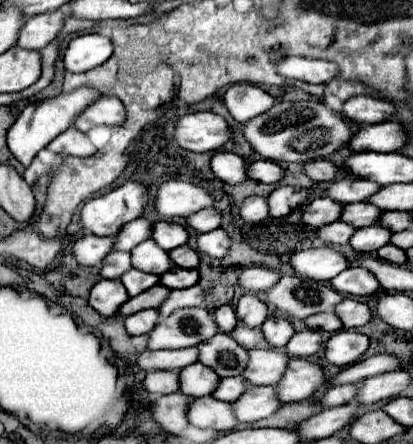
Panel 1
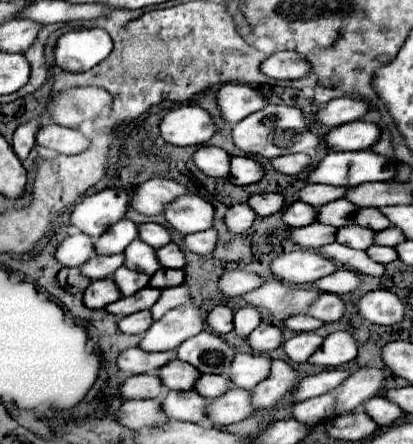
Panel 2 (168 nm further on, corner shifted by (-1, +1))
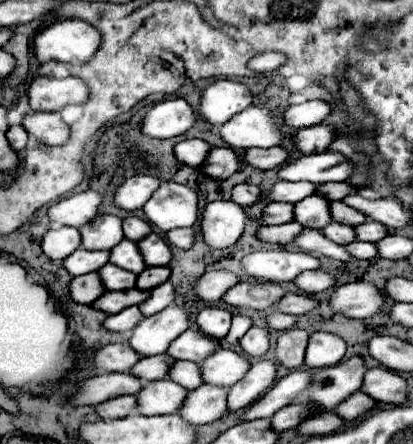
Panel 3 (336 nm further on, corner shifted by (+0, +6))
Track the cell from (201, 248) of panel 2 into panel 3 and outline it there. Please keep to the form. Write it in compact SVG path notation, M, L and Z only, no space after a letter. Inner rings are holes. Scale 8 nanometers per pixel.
M174 228L174 230L166 232L166 238L172 246L188 250L194 244L194 230L192 228Z

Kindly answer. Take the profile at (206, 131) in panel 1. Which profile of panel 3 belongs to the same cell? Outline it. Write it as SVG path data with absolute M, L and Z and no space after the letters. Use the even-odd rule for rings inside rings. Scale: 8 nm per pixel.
M182 98L158 102L148 110L142 122L142 132L150 138L172 138L180 136L194 126L194 112Z

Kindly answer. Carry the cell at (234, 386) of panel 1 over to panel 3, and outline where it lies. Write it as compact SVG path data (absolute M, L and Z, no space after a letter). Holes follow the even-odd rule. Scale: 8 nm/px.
M176 360L170 366L170 376L168 378L174 380L176 384L182 384L186 390L194 390L194 388L198 388L202 384L198 364L188 362L188 360ZM194 382L200 382L200 384L194 384Z

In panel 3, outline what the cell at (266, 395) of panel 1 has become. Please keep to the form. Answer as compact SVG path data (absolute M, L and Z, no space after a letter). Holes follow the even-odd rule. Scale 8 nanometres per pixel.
M202 384L196 390L190 390L178 414L190 426L210 424L224 416L226 412L226 388Z

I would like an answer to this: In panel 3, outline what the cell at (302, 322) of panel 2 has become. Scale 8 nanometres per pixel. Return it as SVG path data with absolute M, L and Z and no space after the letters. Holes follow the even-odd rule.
M274 312L274 314L270 314L266 318L266 322L268 322L268 328L272 328L272 330L288 330L288 328L294 326L296 316L282 314L282 312Z

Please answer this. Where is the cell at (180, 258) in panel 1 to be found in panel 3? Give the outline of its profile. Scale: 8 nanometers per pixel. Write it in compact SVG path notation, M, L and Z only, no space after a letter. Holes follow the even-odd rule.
M148 234L146 238L138 240L136 246L140 248L140 254L142 254L146 266L166 266L172 258L170 246L156 234Z

